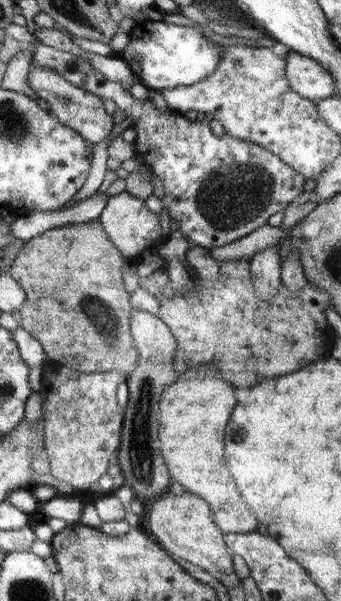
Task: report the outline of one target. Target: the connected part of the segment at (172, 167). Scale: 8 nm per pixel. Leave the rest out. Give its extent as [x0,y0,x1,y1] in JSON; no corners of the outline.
[18,42,306,249]

